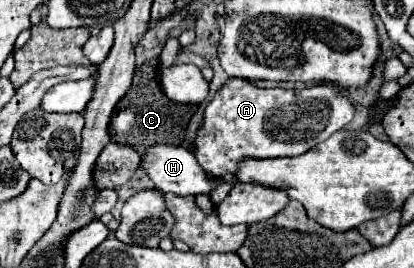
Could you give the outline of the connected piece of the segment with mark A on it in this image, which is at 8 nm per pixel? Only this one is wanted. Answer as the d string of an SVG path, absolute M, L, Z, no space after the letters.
M229 80L205 108L203 126L195 136L195 158L203 170L225 176L233 174L237 162L245 156L281 158L301 156L325 142L333 132L351 122L355 110L335 84L319 84L303 90L257 88L251 82Z

